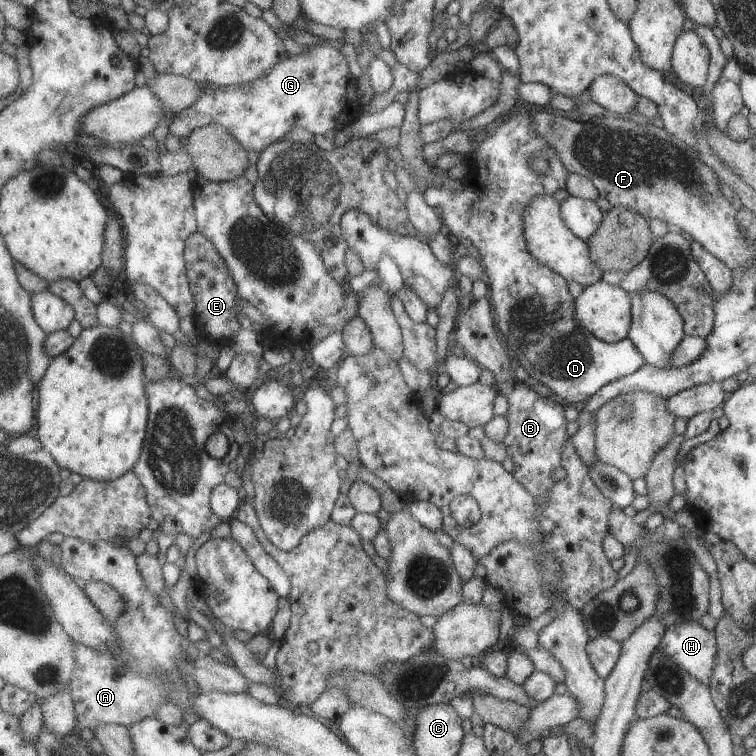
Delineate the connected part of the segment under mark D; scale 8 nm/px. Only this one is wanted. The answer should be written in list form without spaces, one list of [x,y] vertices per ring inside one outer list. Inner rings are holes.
[[[522,106],[511,109],[503,117],[495,119],[490,129],[486,130],[484,139],[473,144],[473,151],[468,156],[467,174],[460,180],[462,190],[449,190],[431,186],[426,190],[425,200],[431,207],[439,206],[444,232],[454,242],[469,240],[477,249],[480,263],[484,268],[484,280],[487,283],[489,302],[493,308],[494,323],[501,334],[509,353],[514,354],[518,363],[528,372],[529,382],[547,386],[555,397],[575,404],[583,402],[595,394],[599,388],[618,378],[635,372],[643,363],[643,357],[627,338],[616,343],[606,343],[595,339],[574,318],[574,300],[568,292],[565,278],[551,272],[547,266],[541,266],[525,246],[523,238],[523,208],[535,196],[552,196],[558,189],[565,188],[567,170],[555,154],[555,150],[531,130],[532,108]],[[533,156],[543,156],[547,164],[547,172],[537,174],[529,160]]]

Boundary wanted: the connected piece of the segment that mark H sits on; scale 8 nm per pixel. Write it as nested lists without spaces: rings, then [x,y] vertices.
[[[683,621],[668,626],[657,649],[708,688],[718,649],[712,630],[704,628],[699,621]]]

